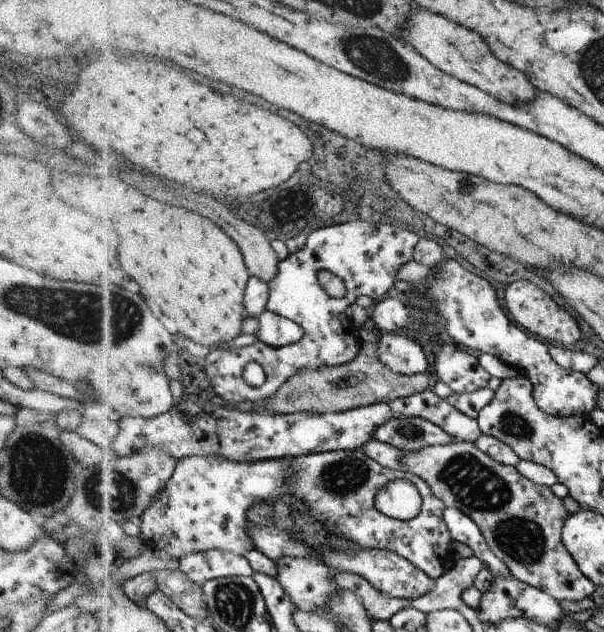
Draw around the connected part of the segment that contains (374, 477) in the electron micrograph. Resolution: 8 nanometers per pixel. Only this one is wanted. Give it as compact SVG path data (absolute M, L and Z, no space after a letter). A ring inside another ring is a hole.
M362 450L322 452L308 454L297 458L258 461L258 463L238 463L230 459L218 459L208 456L186 456L179 460L178 467L170 483L162 491L160 499L142 515L136 531L142 545L154 545L167 551L173 558L181 560L186 555L222 550L246 556L256 549L254 539L250 537L250 509L260 503L276 504L282 497L296 495L298 509L302 513L312 513L320 523L324 523L336 535L348 539L355 547L376 548L390 551L408 559L416 569L426 573L430 579L436 580L444 571L446 565L452 565L452 557L446 553L448 543L452 541L448 535L449 527L444 525L444 503L433 489L421 478L402 470L392 470L382 467L377 460L370 459ZM395 479L409 481L417 487L424 500L420 513L411 520L396 520L390 516L382 516L376 512L376 497L382 489Z

